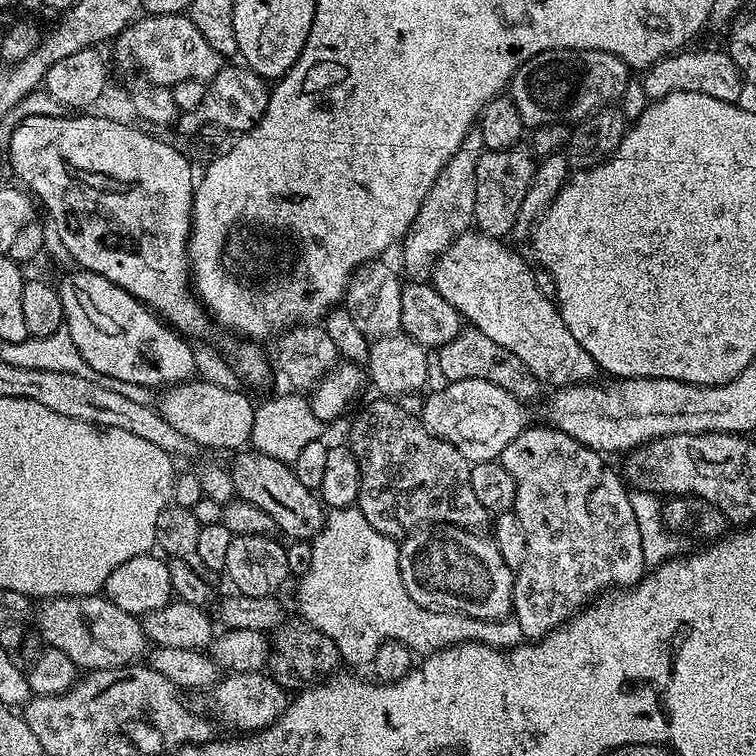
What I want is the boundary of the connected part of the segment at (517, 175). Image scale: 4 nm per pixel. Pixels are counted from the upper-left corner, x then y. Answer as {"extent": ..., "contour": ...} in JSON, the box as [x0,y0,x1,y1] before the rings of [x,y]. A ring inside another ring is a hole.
{"extent":[474,147,537,238],"contour":[[[527,147],[506,150],[486,150],[478,158],[476,197],[474,198],[475,227],[485,236],[504,238],[513,231],[522,200],[530,189],[537,161]],[[525,148],[525,149],[524,149]],[[507,234],[507,235],[506,235]]]}

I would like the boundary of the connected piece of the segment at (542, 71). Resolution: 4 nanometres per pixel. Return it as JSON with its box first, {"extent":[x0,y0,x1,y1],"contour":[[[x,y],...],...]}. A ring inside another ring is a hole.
{"extent":[510,50,630,126],"contour":[[[567,50],[539,52],[514,73],[510,95],[525,125],[567,122],[575,126],[596,109],[615,105],[627,93],[628,72],[630,66],[622,58],[602,50],[594,50],[588,59],[579,52]]]}

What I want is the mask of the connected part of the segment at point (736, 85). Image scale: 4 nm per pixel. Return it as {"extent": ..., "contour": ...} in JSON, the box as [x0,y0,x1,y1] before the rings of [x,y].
{"extent":[642,48,746,103],"contour":[[[700,48],[697,52],[681,50],[670,56],[663,56],[657,64],[647,65],[648,72],[642,77],[645,97],[649,101],[666,98],[666,94],[675,92],[693,92],[694,94],[710,94],[710,98],[718,98],[722,102],[737,103],[740,95],[746,92],[745,80],[739,68],[734,64],[727,51],[715,52],[712,48]]]}

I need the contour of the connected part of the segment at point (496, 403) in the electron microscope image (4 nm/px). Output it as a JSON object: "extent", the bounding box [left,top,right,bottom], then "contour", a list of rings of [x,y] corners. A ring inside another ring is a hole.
{"extent":[422,380,529,465],"contour":[[[454,380],[443,386],[445,388],[429,394],[428,401],[424,404],[422,419],[435,436],[454,445],[471,465],[481,464],[487,460],[499,461],[502,450],[506,450],[506,446],[510,446],[510,442],[514,442],[514,438],[518,438],[518,434],[522,434],[524,429],[529,427],[529,405],[525,401],[514,398],[514,394],[502,390],[502,386],[494,386],[494,382]]]}

